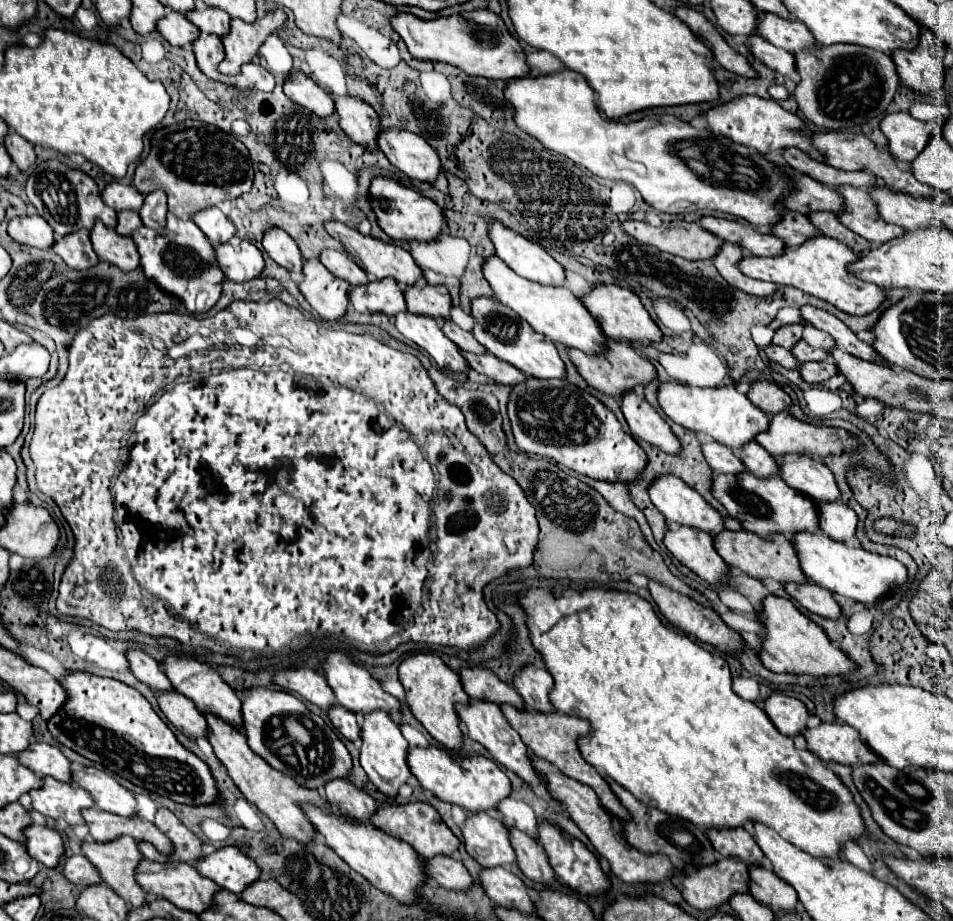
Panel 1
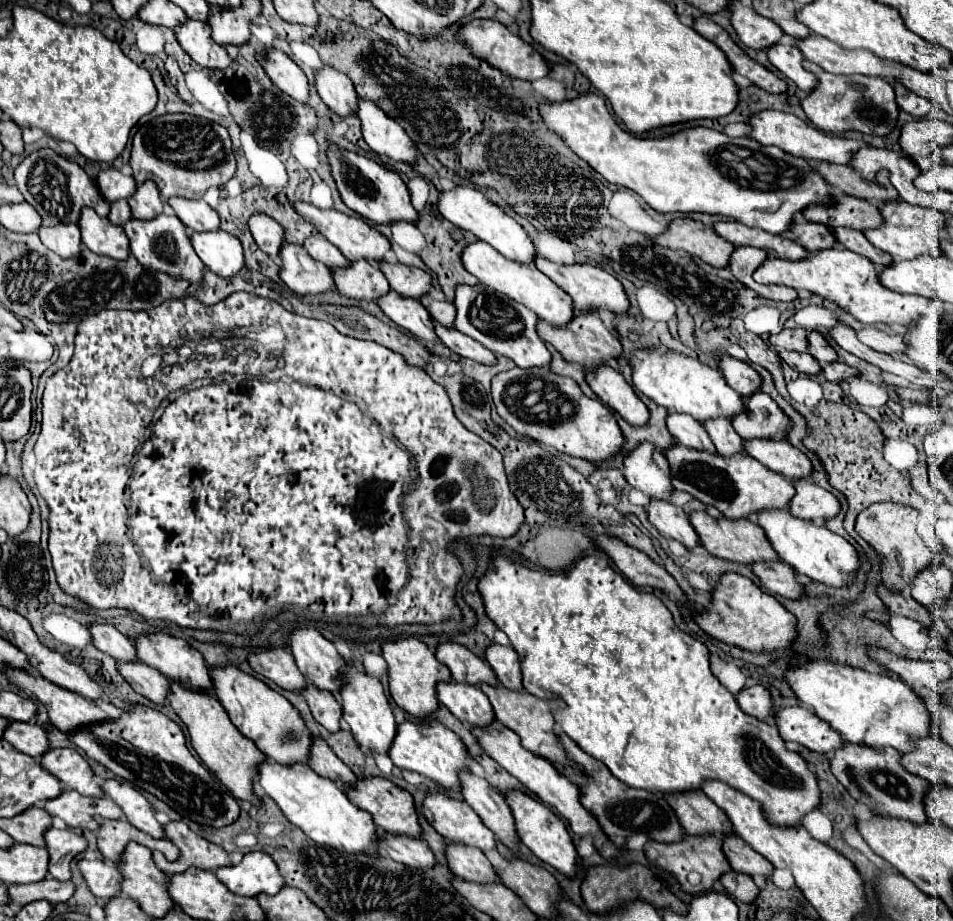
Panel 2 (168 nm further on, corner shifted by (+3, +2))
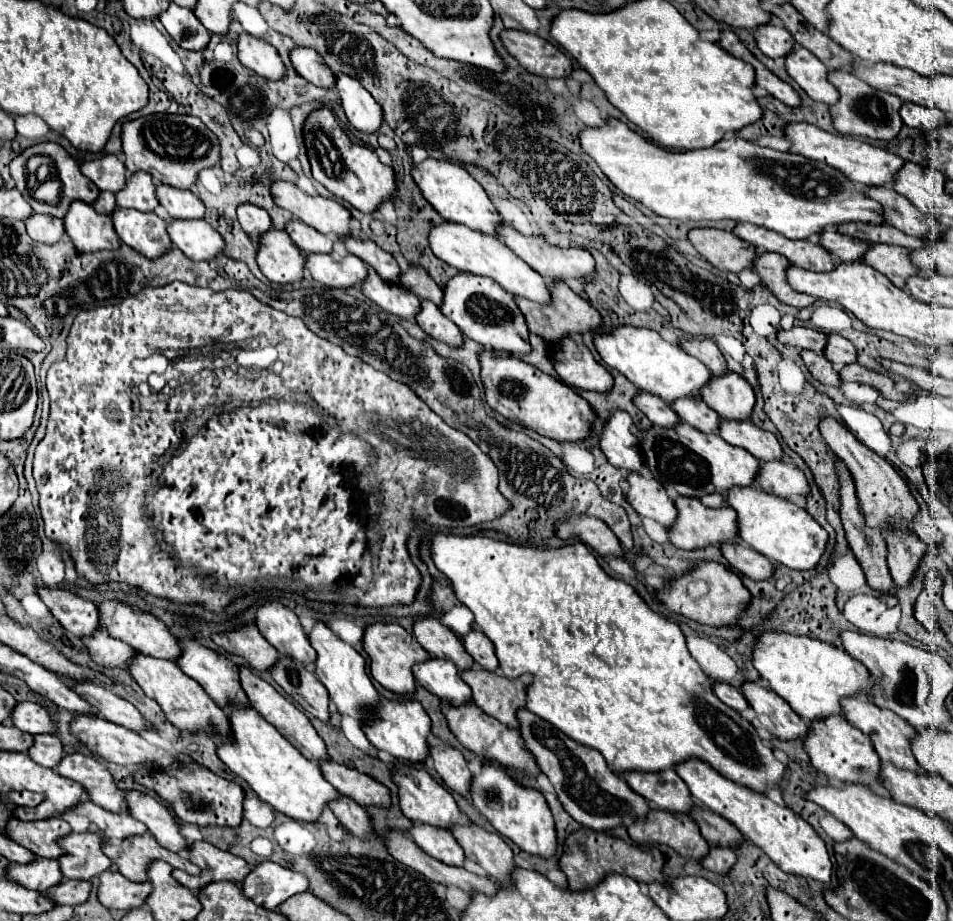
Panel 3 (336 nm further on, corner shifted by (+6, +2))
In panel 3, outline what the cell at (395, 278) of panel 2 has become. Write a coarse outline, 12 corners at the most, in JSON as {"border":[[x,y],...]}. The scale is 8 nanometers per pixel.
{"border":[[347,237],[349,253],[387,283],[399,283],[401,267],[373,241]]}

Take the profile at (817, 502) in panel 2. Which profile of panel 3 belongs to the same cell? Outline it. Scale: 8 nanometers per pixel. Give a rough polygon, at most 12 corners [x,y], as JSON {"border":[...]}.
{"border":[[761,463],[755,485],[783,499],[809,495],[803,471]]}

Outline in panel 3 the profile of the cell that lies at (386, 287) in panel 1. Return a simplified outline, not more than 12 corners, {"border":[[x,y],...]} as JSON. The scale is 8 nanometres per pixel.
{"border":[[309,255],[315,281],[337,289],[357,287],[369,267],[355,255]]}

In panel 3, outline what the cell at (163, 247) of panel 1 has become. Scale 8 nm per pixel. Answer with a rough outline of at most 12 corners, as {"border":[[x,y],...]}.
{"border":[[115,209],[119,239],[145,255],[163,257],[173,243],[155,213]]}

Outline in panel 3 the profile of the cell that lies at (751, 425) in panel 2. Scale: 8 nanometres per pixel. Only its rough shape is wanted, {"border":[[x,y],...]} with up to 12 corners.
{"border":[[737,373],[713,377],[701,399],[727,421],[749,421],[753,387]]}

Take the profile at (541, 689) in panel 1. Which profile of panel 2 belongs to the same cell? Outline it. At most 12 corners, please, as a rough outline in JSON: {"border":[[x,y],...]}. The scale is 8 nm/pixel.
{"border":[[492,643],[486,661],[506,689],[522,689],[514,649]]}

